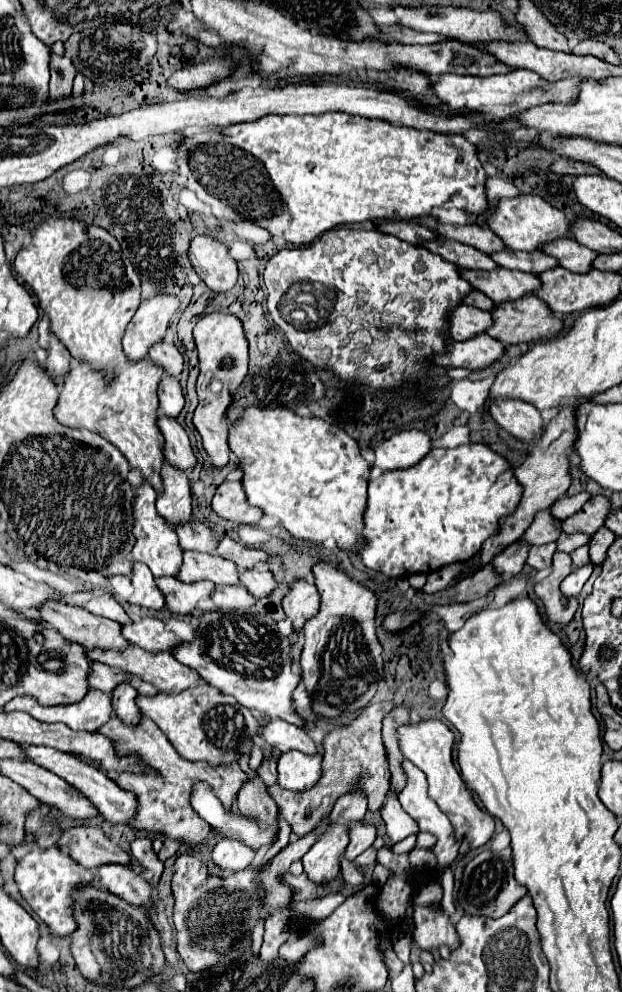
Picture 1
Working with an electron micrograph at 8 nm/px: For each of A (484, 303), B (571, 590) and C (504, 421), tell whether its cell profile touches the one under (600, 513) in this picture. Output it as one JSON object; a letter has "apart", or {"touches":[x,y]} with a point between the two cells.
{"A":"apart","B":"apart","C":"apart"}

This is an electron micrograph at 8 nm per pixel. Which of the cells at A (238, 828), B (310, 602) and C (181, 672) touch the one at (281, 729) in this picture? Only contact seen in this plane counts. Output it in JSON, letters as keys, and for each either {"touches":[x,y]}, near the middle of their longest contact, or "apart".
{"A":"apart","B":"apart","C":"apart"}

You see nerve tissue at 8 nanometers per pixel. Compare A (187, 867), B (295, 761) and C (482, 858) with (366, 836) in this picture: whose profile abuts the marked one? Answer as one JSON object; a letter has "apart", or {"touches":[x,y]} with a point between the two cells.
{"A":{"touches":[356,820]},"B":"apart","C":"apart"}

